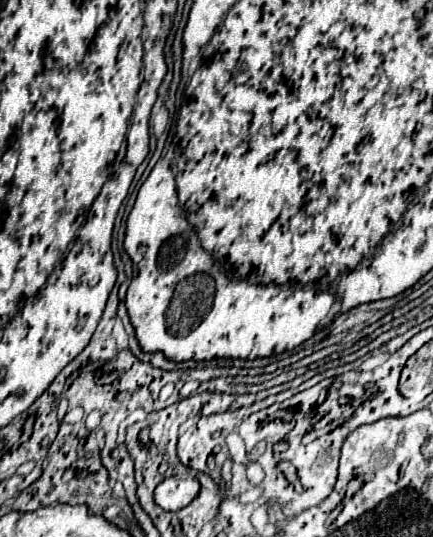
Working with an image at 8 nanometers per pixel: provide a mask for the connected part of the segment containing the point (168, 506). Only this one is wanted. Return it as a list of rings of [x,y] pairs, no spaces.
[[[169,477],[161,481],[155,489],[155,501],[165,511],[179,511],[185,505],[189,505],[199,493],[199,481],[195,477],[187,479],[175,479]]]

